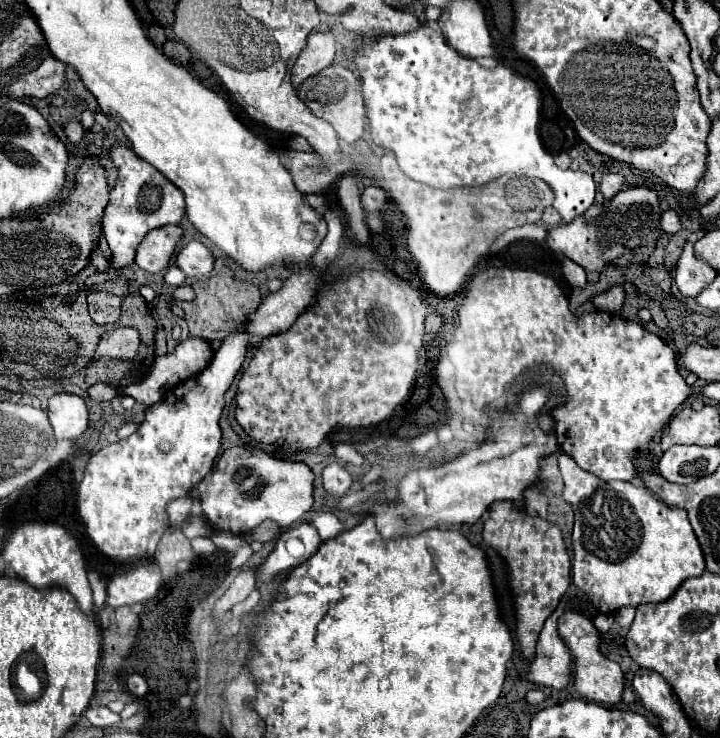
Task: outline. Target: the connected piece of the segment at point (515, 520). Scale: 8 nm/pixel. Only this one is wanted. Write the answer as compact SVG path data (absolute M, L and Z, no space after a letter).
M511 501L493 503L489 519L483 527L483 539L497 549L509 567L509 585L515 597L517 637L521 643L521 655L525 659L535 657L535 643L545 619L555 611L559 599L571 583L571 561L563 543L560 529L541 517L529 515L525 509L517 509Z

